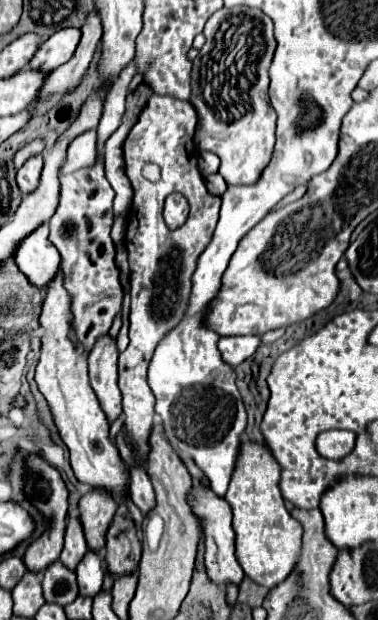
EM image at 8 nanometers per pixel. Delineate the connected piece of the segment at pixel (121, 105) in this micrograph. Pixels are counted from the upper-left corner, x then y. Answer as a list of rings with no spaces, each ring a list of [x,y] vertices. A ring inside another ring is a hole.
[[[133,62],[121,72],[119,80],[111,86],[105,102],[103,102],[103,116],[97,126],[97,142],[101,146],[101,152],[105,152],[105,142],[109,136],[121,126],[123,114],[125,114],[125,96],[127,96],[127,86],[131,78],[135,76],[135,66]]]

